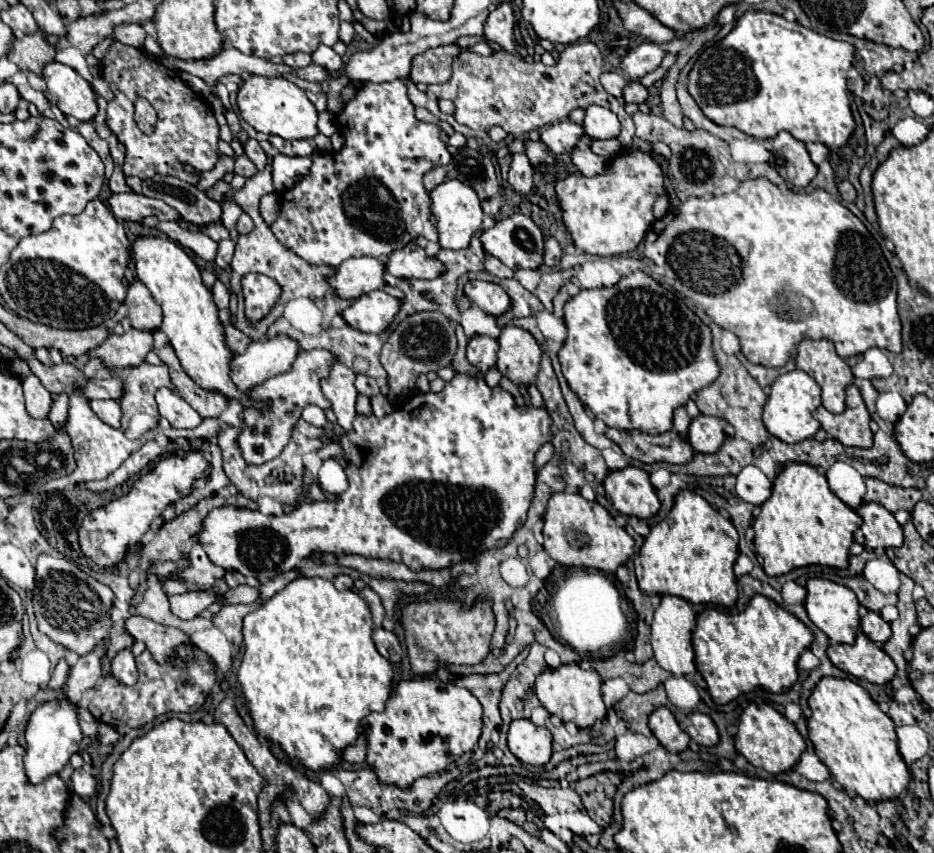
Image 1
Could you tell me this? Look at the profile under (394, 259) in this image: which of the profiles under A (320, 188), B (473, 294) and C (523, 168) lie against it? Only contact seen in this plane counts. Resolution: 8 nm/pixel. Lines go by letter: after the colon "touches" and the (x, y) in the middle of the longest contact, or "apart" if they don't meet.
A: touches (397, 248)
B: apart
C: apart

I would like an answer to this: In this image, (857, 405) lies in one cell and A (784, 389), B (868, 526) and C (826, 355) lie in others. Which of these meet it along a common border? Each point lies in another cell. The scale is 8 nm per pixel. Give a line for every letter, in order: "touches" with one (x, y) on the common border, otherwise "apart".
A: touches (815, 417)
B: apart
C: touches (844, 402)

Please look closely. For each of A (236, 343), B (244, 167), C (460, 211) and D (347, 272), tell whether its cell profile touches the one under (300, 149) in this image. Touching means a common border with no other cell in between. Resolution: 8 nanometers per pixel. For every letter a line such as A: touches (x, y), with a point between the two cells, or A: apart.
A: apart
B: apart
C: apart
D: apart

